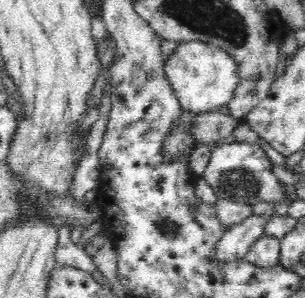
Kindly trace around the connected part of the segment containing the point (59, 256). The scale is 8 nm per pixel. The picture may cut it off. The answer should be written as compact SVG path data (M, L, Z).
M60 229L58 232L54 262L56 265L73 266L91 273L97 268L92 261L92 256L84 251L79 243L74 243L70 239L70 229Z

